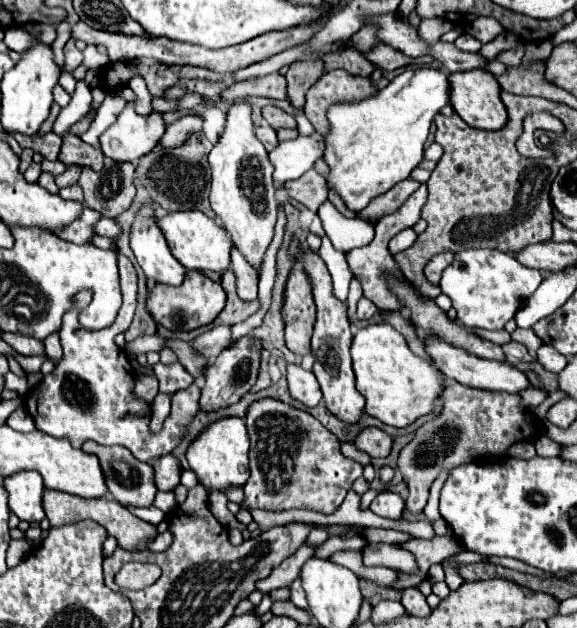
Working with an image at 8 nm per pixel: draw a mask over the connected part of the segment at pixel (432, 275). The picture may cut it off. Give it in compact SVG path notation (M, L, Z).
M438 253L436 257L432 257L432 261L426 265L424 273L428 277L428 281L432 281L434 285L440 283L440 275L442 271L454 261L454 253Z

